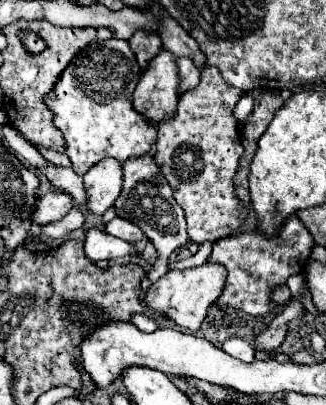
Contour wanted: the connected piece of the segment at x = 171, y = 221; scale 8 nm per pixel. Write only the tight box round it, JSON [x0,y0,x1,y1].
[114,154,188,282]

